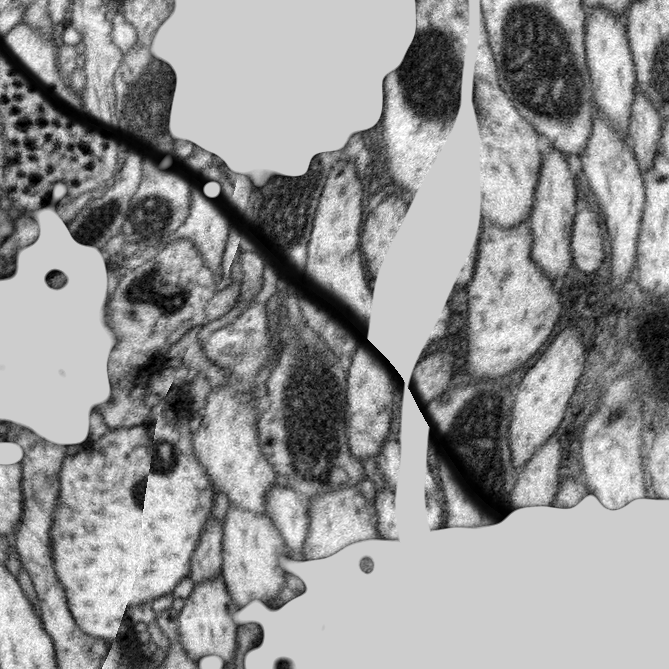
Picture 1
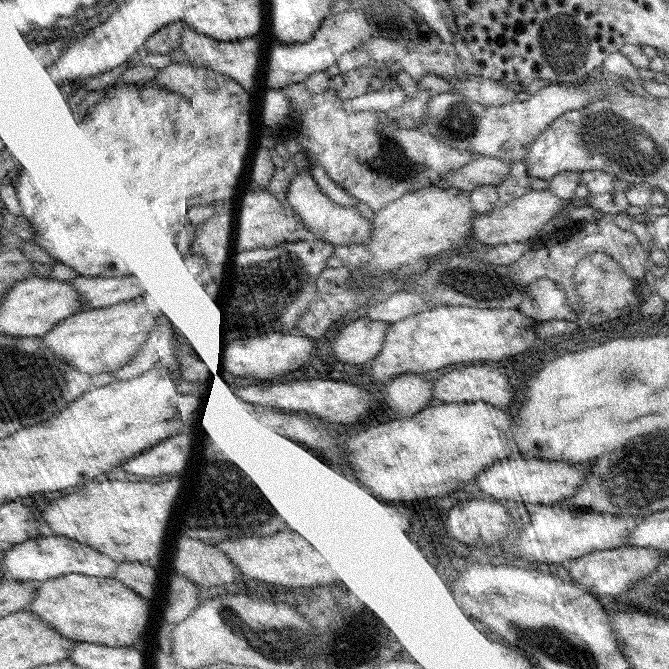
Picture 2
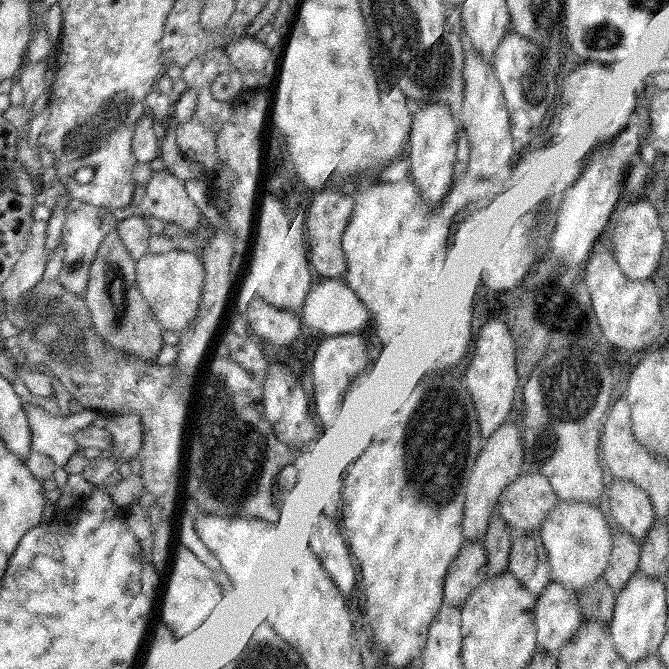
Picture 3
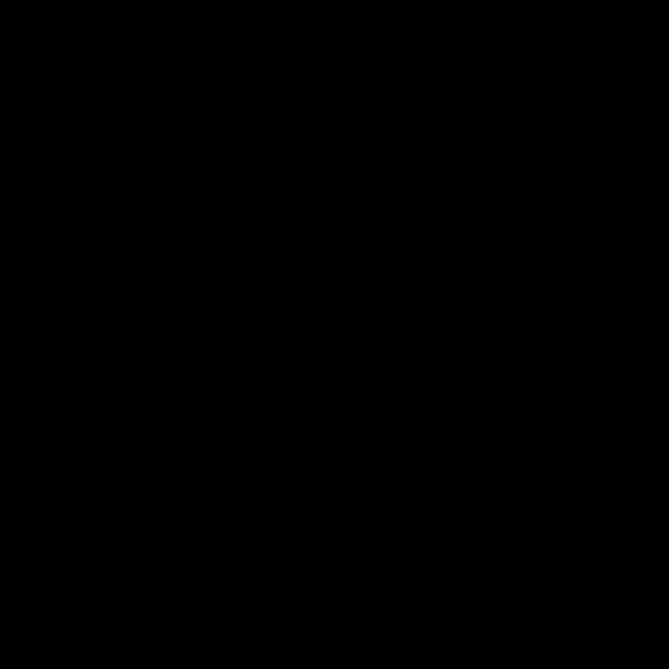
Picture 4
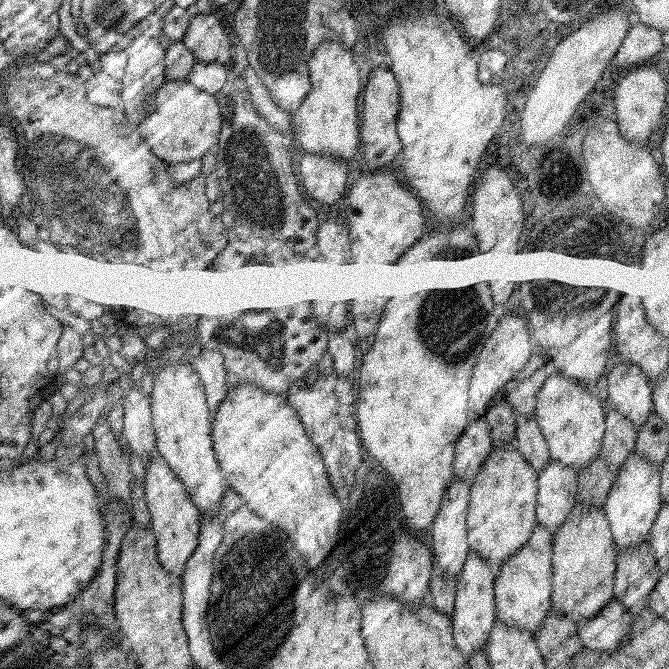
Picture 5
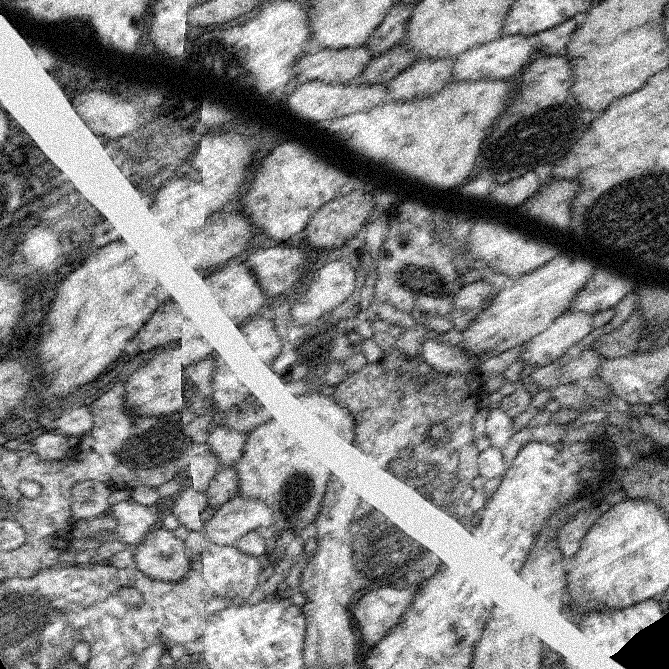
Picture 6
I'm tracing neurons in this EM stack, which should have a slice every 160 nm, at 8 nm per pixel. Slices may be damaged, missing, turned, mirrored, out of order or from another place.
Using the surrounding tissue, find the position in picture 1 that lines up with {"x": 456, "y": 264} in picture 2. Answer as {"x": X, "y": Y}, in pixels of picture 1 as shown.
{"x": 267, "y": 214}

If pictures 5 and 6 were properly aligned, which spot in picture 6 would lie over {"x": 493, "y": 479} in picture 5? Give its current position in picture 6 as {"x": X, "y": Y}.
{"x": 460, "y": 29}

